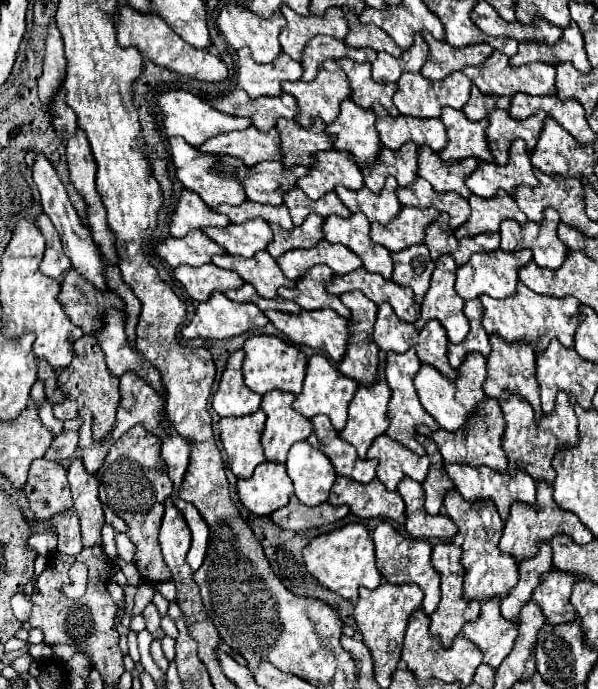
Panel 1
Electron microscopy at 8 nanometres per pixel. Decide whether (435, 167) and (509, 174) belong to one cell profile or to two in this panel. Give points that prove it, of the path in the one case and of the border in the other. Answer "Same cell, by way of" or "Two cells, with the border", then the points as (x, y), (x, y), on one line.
Two cells, with the border (473, 194), (466, 185), (466, 179), (468, 179), (468, 177), (471, 177), (472, 173), (476, 171), (476, 169), (478, 169), (479, 161)

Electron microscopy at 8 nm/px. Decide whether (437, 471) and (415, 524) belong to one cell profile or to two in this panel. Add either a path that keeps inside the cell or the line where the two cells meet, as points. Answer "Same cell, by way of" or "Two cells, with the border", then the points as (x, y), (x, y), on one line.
Two cells, with the border (422, 484), (422, 489), (425, 495), (424, 507), (426, 508), (426, 511), (433, 516), (442, 513)

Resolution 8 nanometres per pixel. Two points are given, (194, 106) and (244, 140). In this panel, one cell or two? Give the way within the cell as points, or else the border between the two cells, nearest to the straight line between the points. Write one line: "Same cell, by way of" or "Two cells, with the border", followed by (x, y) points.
Two cells, with the border (198, 148), (212, 137), (232, 131), (243, 131), (253, 126)

